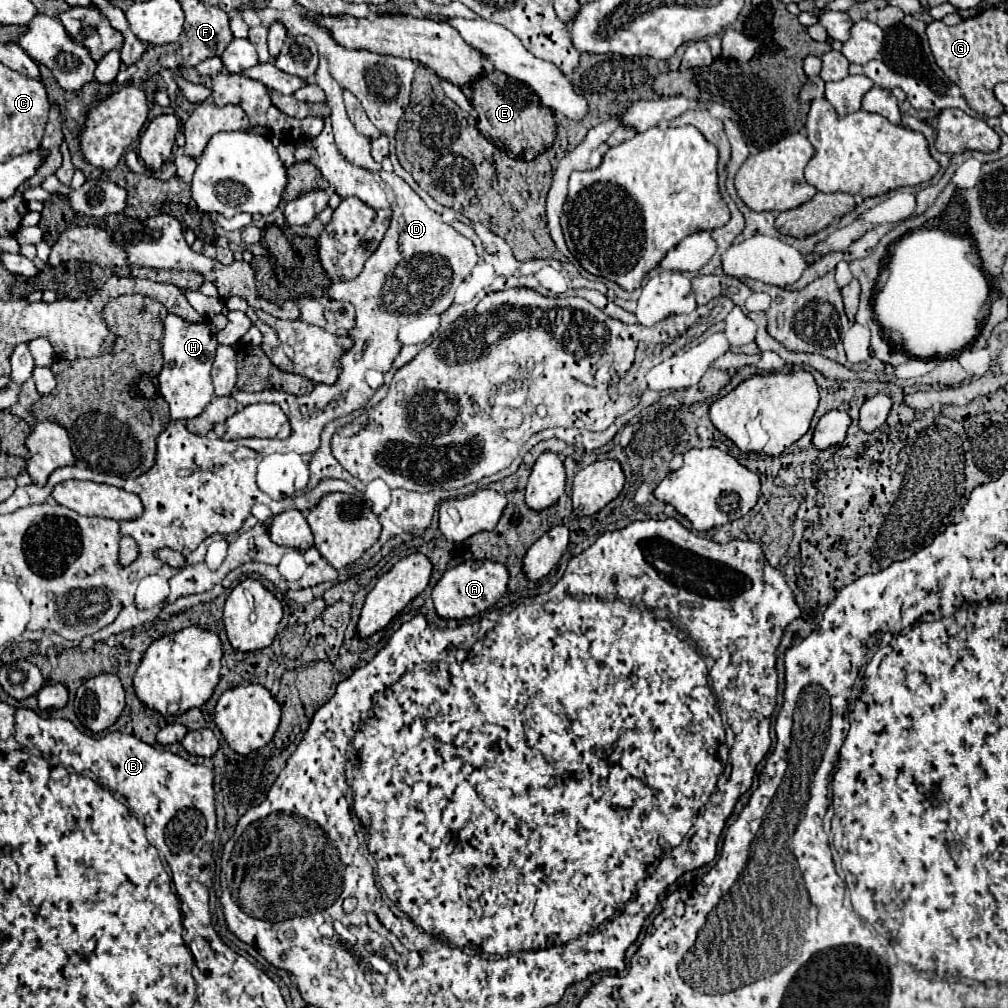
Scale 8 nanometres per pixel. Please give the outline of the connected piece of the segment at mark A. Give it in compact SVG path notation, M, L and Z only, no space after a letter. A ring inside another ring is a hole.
M471 561L459 563L443 573L439 583L433 587L433 603L435 611L443 619L465 619L473 617L477 613L483 613L491 605L495 605L507 591L507 581L509 581L509 571L503 563L497 561L483 561L481 569L473 569Z

